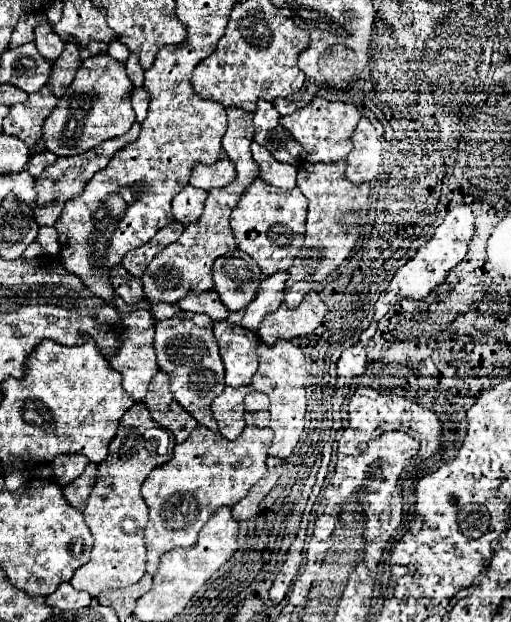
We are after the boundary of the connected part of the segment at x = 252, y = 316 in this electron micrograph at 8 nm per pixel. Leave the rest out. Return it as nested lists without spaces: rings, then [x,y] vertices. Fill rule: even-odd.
[[[276,272],[272,276],[266,276],[260,282],[260,288],[258,288],[254,300],[244,308],[242,328],[254,332],[260,326],[260,322],[264,320],[266,314],[278,310],[278,306],[282,304],[286,280],[288,280],[288,272]]]

